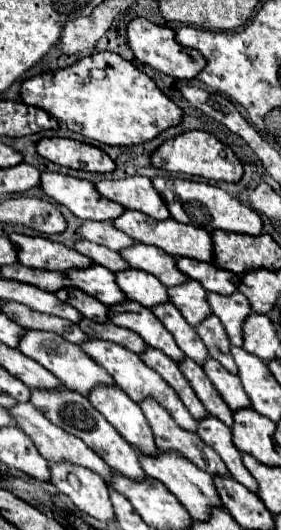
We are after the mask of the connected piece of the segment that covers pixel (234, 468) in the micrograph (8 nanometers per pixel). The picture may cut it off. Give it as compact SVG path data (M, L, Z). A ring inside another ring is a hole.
M206 415L204 419L198 419L198 435L206 445L210 445L222 457L232 479L236 479L246 489L256 493L256 481L252 481L252 475L248 473L248 469L244 469L244 463L240 461L240 451L232 445L230 427L220 419Z

